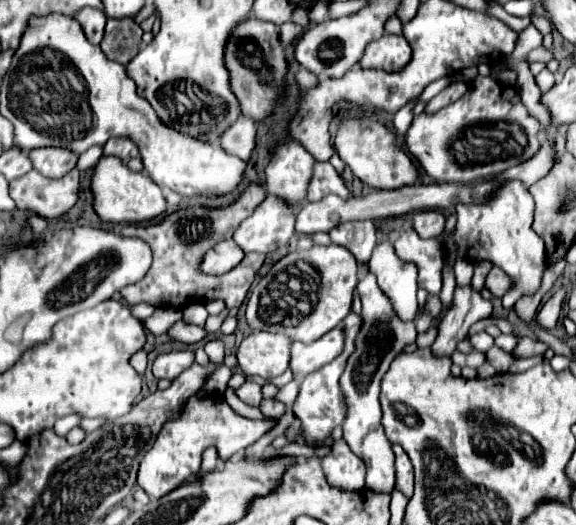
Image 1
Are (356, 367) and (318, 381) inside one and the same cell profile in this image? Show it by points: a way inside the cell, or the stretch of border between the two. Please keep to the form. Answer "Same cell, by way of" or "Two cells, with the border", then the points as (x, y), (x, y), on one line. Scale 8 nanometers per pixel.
Two cells, with the border (341, 426), (346, 418), (346, 404), (340, 389), (340, 377), (345, 369), (348, 357), (354, 352), (355, 338), (362, 324), (360, 315)

